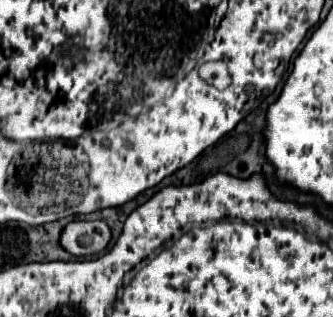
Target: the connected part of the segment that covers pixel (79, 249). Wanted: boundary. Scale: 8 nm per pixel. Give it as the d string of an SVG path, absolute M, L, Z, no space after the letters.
M104 220L94 222L70 222L62 232L62 246L74 256L100 254L112 238L112 232Z

